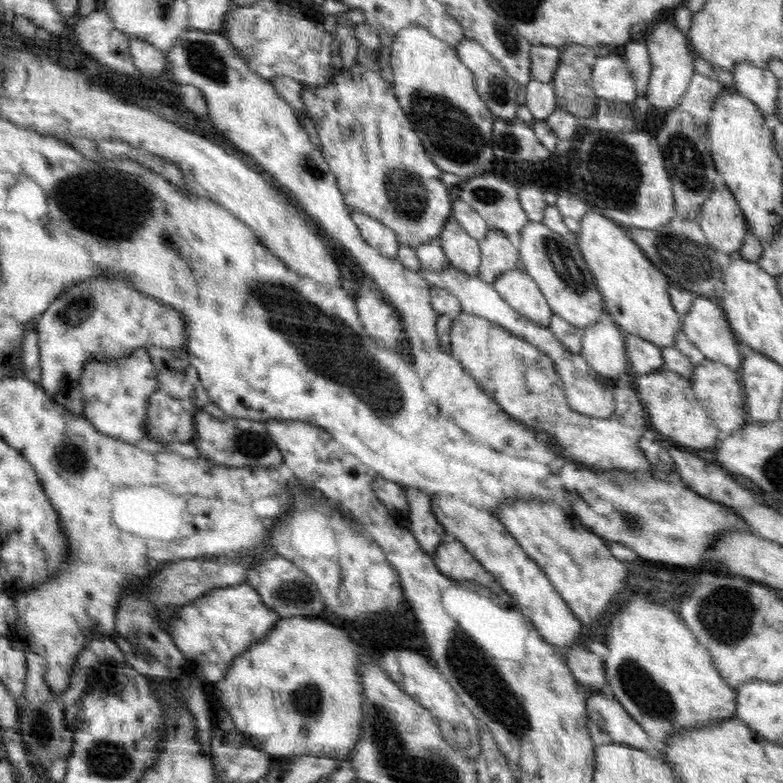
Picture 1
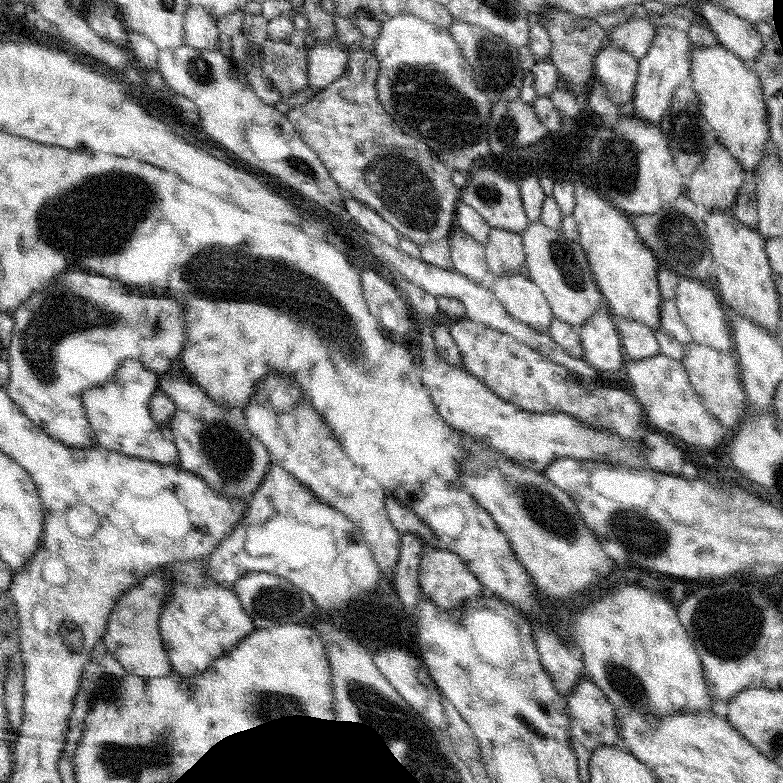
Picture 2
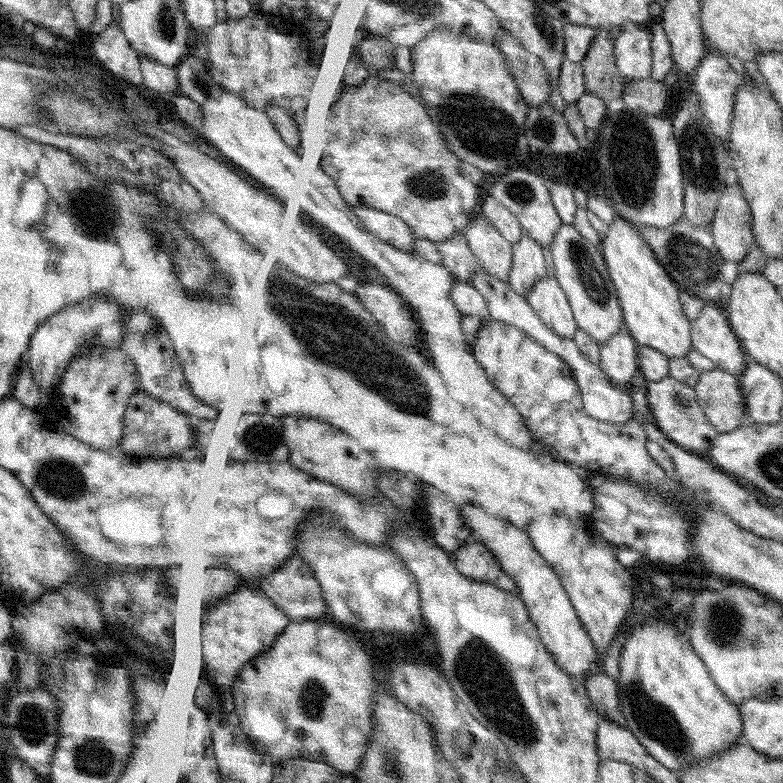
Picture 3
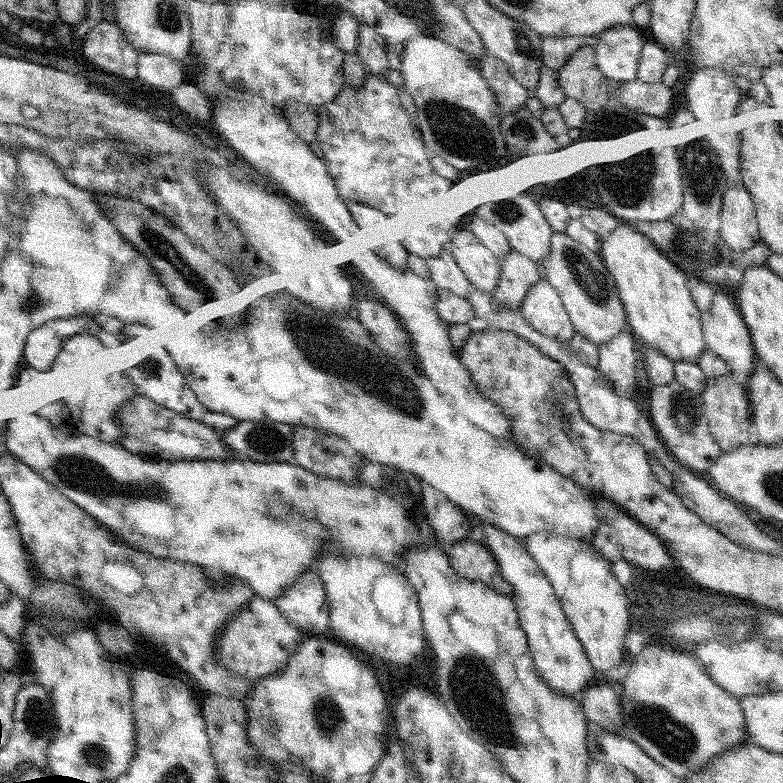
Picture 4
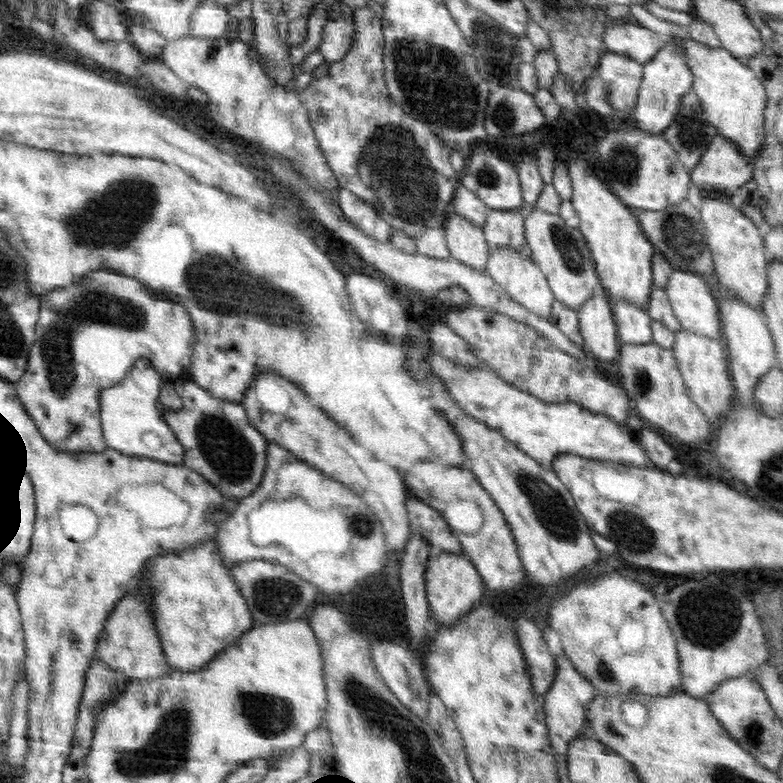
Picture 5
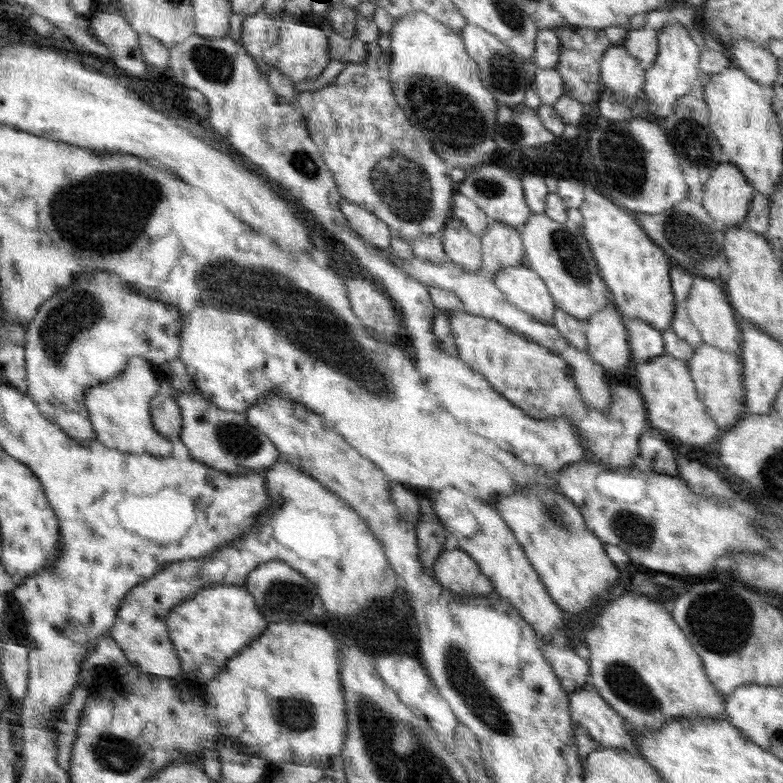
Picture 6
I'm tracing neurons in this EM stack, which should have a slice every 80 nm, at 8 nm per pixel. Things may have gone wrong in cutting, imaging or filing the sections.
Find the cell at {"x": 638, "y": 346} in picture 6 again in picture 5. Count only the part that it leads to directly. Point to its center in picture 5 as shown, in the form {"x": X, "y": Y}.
{"x": 633, "y": 325}

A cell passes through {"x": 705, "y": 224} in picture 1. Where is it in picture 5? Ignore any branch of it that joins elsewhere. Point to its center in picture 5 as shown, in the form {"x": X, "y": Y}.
{"x": 721, "y": 171}

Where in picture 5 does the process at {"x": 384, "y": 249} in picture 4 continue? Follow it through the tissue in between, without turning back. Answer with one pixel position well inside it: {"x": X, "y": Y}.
{"x": 362, "y": 215}

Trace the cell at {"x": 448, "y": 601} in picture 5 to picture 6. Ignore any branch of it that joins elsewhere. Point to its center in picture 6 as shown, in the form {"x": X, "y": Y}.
{"x": 456, "y": 571}

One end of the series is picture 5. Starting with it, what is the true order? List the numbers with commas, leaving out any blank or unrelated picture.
5, 2, 6, 1, 3, 4

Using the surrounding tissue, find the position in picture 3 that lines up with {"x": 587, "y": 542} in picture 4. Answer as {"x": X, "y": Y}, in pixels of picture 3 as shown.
{"x": 593, "y": 531}

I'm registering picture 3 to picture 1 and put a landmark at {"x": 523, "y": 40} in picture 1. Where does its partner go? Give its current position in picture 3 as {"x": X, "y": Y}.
{"x": 554, "y": 17}

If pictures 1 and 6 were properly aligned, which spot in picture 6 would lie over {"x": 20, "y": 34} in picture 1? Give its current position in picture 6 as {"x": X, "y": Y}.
{"x": 37, "y": 36}

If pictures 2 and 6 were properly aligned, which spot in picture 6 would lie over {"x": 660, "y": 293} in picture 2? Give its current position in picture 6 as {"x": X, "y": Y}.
{"x": 667, "y": 289}

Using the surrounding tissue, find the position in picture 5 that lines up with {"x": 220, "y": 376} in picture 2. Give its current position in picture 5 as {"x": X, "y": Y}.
{"x": 218, "y": 382}

